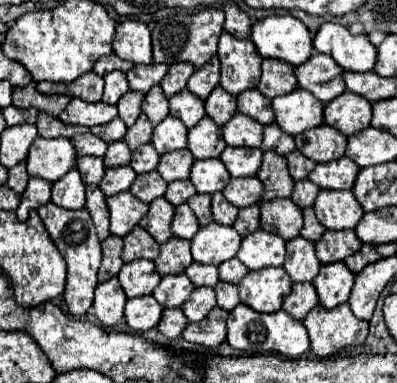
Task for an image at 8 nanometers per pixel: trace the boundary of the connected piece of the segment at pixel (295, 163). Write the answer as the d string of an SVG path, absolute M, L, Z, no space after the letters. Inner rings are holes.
M299 150L287 154L287 162L289 162L289 174L293 180L303 180L307 178L307 174L315 168L315 162L305 158Z

